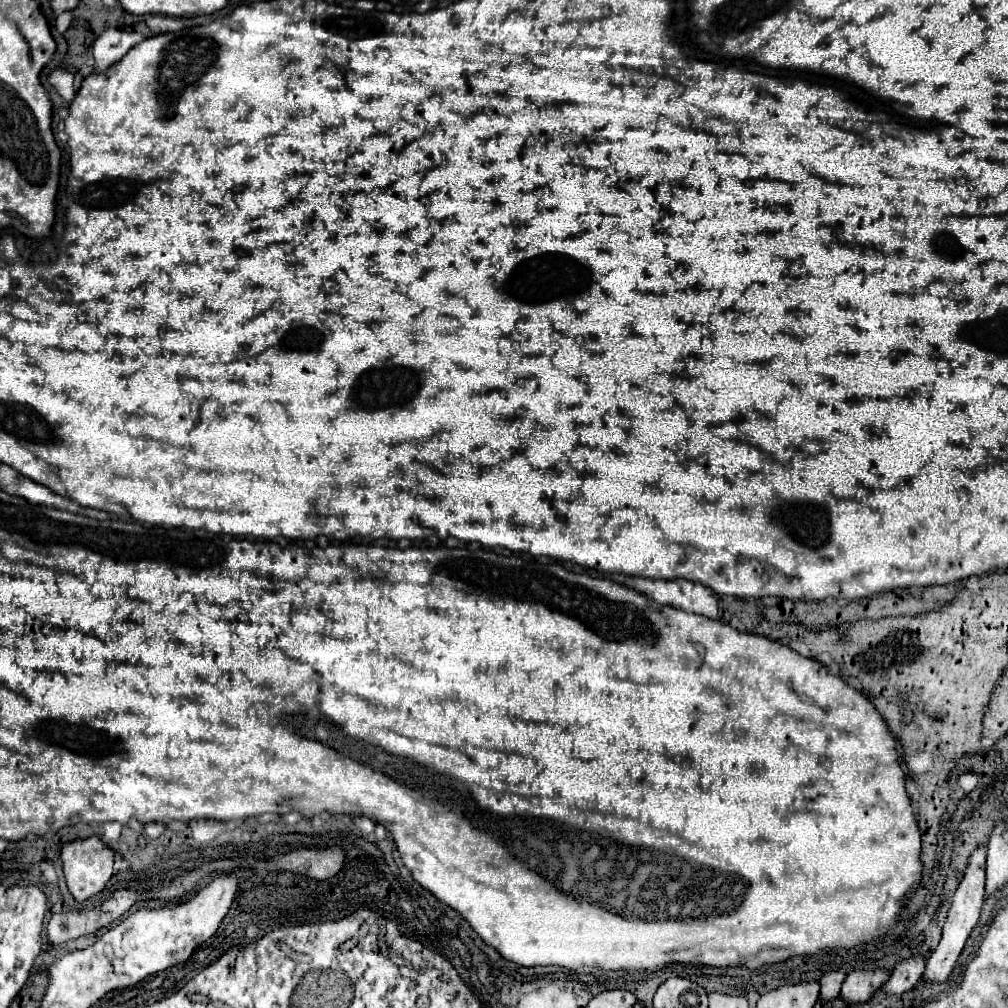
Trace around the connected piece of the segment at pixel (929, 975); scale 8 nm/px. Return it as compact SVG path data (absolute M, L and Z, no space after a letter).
M979 845L969 857L967 869L965 869L965 873L963 873L963 877L959 881L959 887L957 887L957 891L953 895L953 903L951 903L949 913L947 913L947 921L943 925L943 937L941 937L937 949L933 951L933 955L927 961L927 969L925 969L925 975L923 975L927 981L945 981L951 975L953 965L955 965L957 957L961 955L969 933L973 931L973 927L979 921L983 895L985 895L985 853L987 853L987 847Z

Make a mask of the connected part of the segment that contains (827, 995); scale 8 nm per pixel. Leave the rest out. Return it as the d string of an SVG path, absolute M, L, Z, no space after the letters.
M829 971L825 973L819 983L821 983L821 999L837 999L841 993L841 983L845 979L843 971Z

